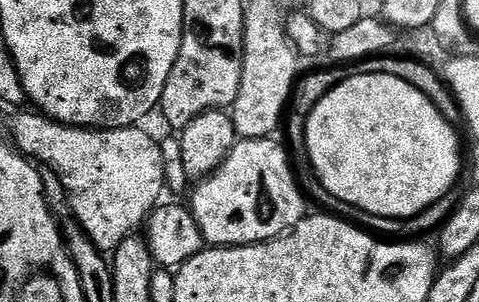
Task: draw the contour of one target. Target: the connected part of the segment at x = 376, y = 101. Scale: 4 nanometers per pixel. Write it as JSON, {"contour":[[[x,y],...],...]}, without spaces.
{"contour":[[[349,74],[343,82],[339,82],[339,86],[335,86],[335,90],[331,90],[331,94],[323,98],[323,102],[319,102],[319,106],[315,106],[315,110],[311,110],[305,123],[304,155],[309,156],[309,164],[317,175],[314,176],[316,183],[323,185],[333,195],[334,201],[349,204],[357,212],[366,212],[372,216],[382,216],[388,220],[412,221],[413,217],[420,216],[435,202],[439,202],[456,189],[453,187],[461,176],[461,144],[457,141],[457,135],[459,135],[458,129],[451,127],[447,118],[443,118],[437,107],[423,93],[415,90],[415,86],[403,82],[400,74],[363,74],[362,76]]]}

